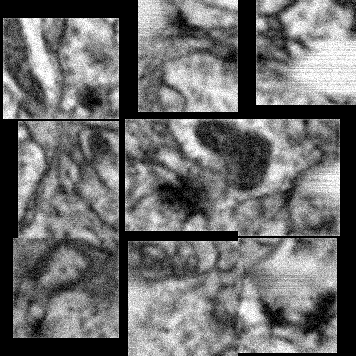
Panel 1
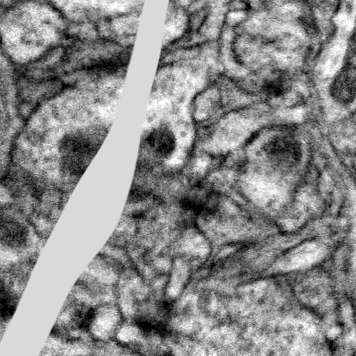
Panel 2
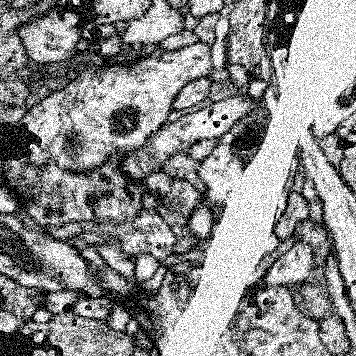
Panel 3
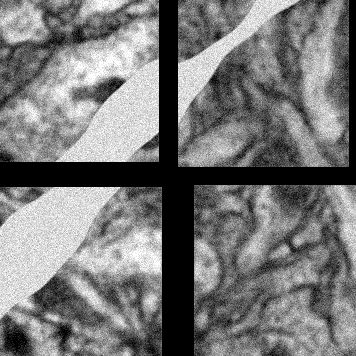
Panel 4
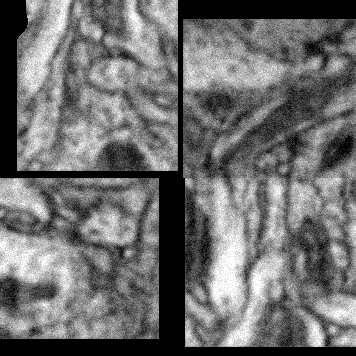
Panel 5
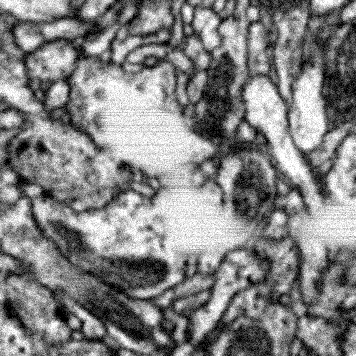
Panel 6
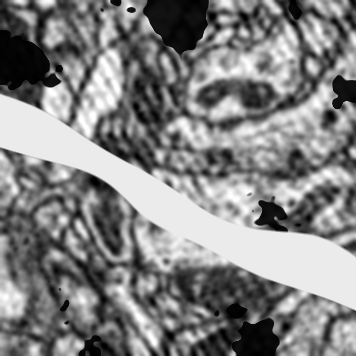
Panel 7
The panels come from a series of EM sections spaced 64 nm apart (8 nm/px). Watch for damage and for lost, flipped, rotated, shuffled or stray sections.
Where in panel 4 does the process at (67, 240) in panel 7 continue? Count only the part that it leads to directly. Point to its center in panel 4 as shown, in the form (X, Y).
(310, 232)

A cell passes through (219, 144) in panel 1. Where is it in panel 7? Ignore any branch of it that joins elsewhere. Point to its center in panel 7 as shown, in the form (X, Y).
(226, 85)

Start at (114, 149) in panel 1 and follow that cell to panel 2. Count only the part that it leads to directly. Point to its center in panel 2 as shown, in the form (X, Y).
(275, 162)

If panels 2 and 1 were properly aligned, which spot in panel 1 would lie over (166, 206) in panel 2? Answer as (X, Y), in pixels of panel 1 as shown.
(222, 190)

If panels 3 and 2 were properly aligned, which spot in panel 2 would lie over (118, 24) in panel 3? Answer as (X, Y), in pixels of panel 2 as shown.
(97, 19)

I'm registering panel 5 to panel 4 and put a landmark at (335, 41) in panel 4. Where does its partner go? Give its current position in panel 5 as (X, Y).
(215, 199)

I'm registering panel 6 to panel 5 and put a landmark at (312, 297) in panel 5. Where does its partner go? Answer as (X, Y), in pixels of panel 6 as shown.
(228, 130)

